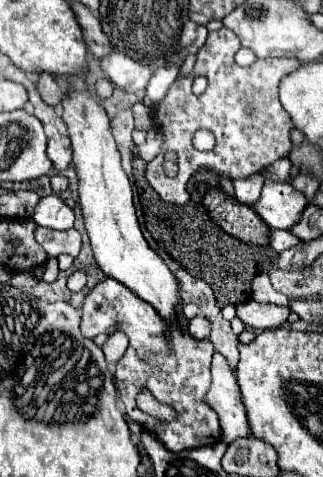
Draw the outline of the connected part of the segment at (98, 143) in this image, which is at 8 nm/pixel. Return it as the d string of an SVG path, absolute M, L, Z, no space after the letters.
M84 77L72 79L72 89L62 99L62 119L66 123L68 137L74 149L74 163L80 179L80 205L94 259L108 277L124 283L160 313L160 317L168 323L166 339L170 339L172 325L180 319L180 309L184 305L182 297L178 295L178 279L166 267L160 255L150 249L140 231L132 205L132 187L128 175L122 171L120 165L120 153L110 133L108 113L98 103L98 97L88 89Z

